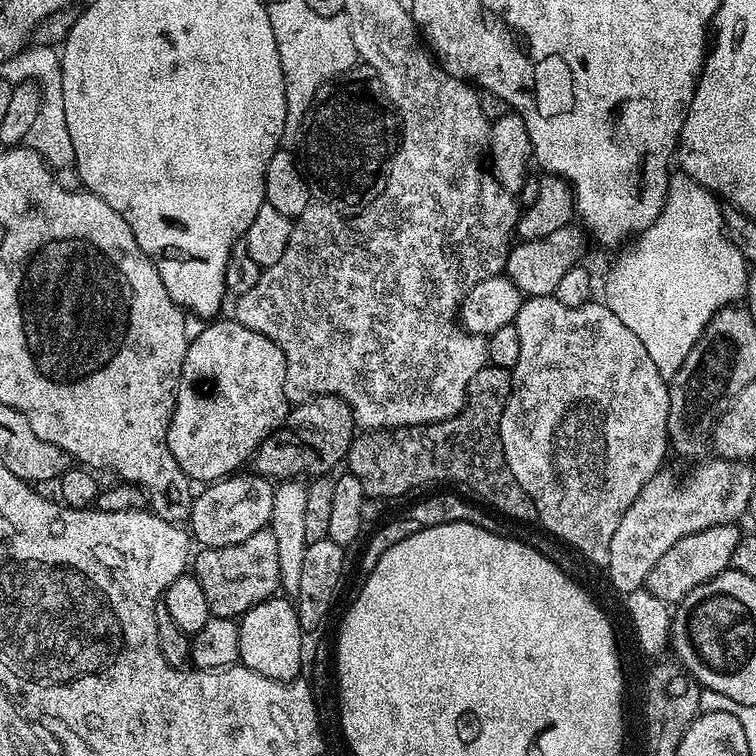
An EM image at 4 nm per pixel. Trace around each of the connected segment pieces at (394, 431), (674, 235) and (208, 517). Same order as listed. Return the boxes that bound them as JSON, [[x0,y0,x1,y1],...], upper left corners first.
[[346,363,537,520],[603,170,750,378],[190,474,276,548]]

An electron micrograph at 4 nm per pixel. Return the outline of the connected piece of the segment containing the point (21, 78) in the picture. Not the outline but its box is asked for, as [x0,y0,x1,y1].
[2,44,76,169]

